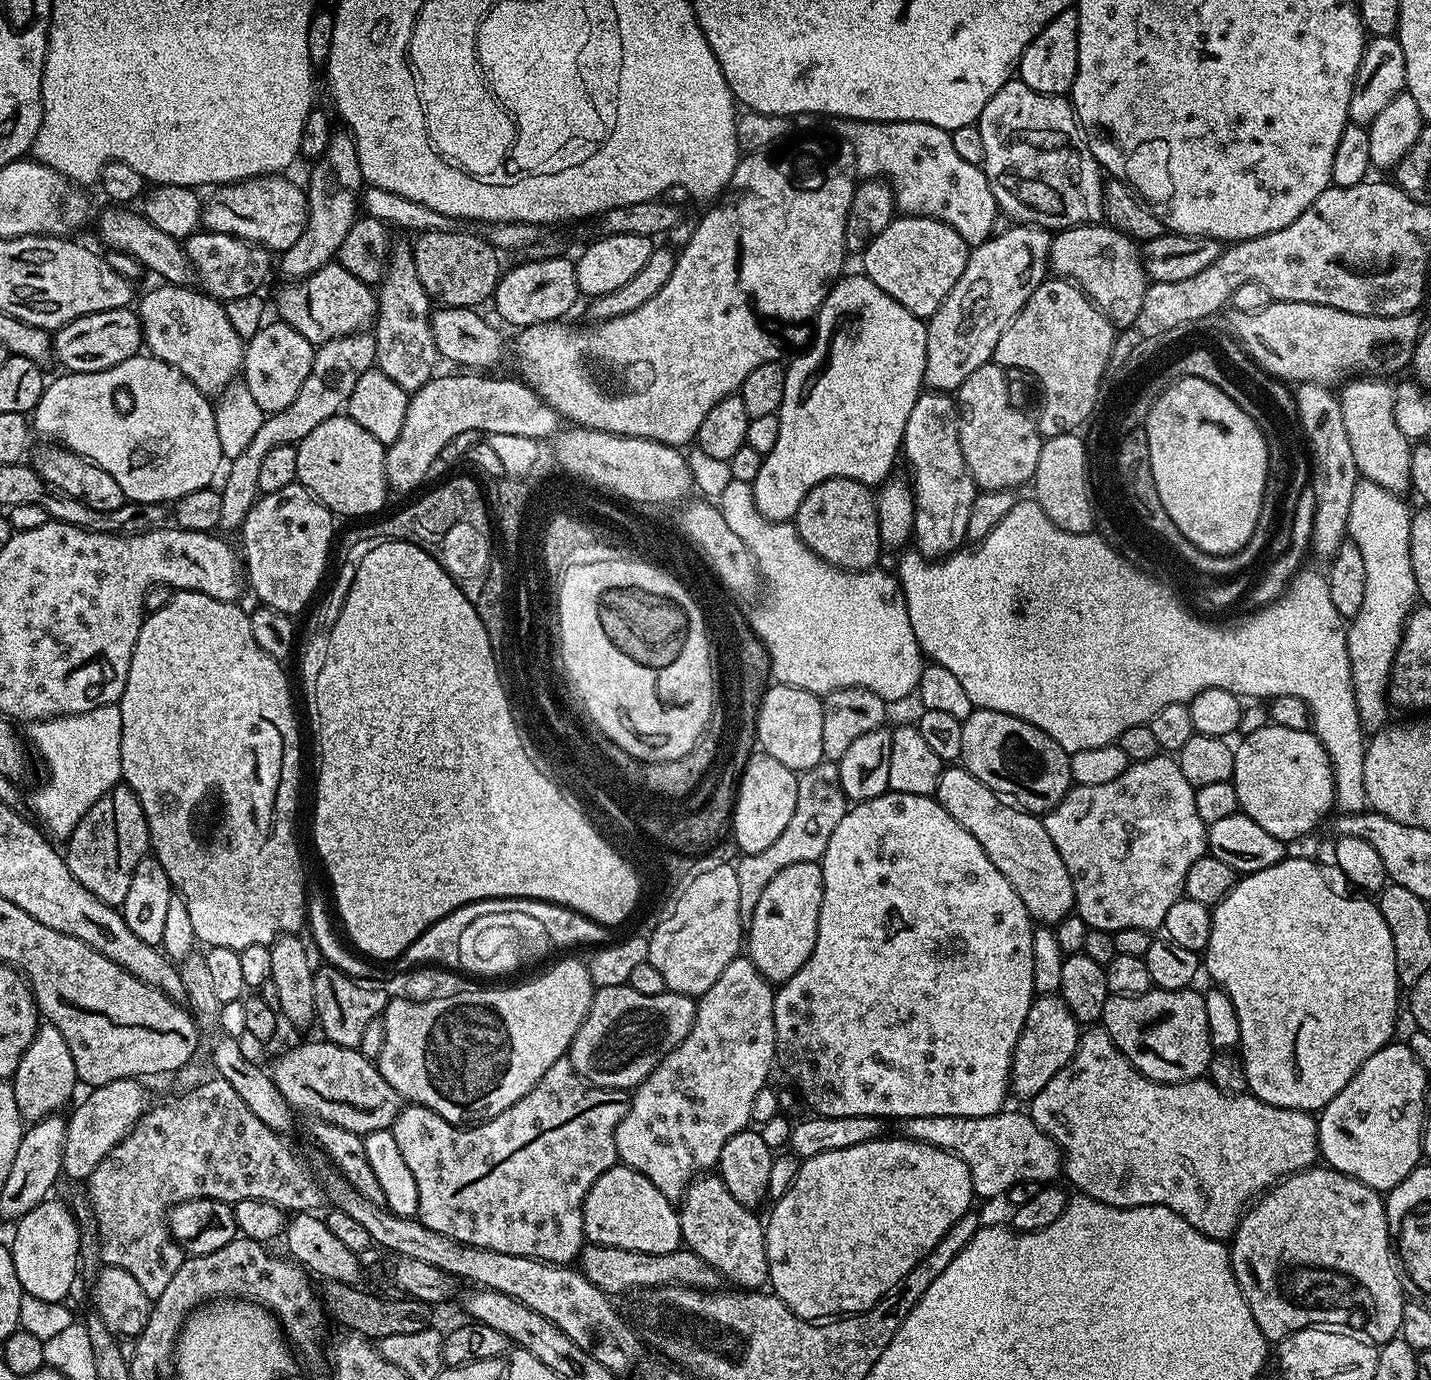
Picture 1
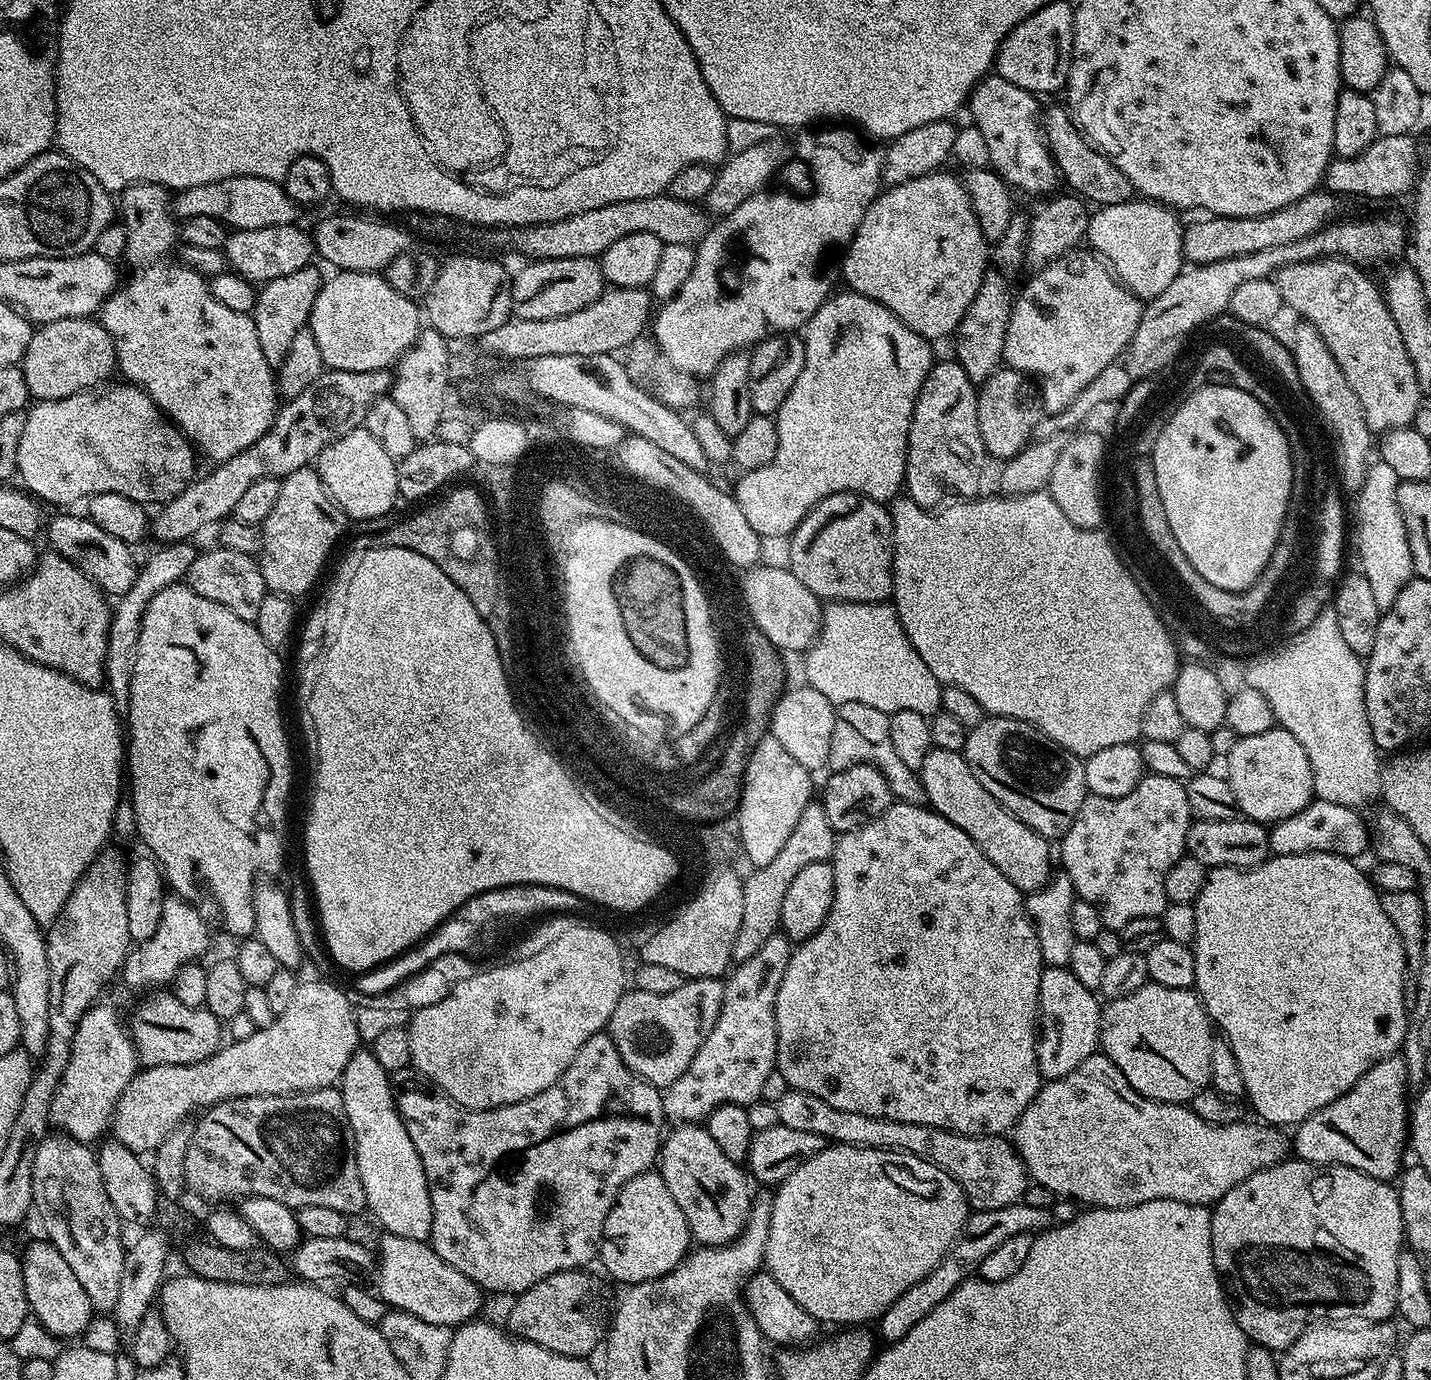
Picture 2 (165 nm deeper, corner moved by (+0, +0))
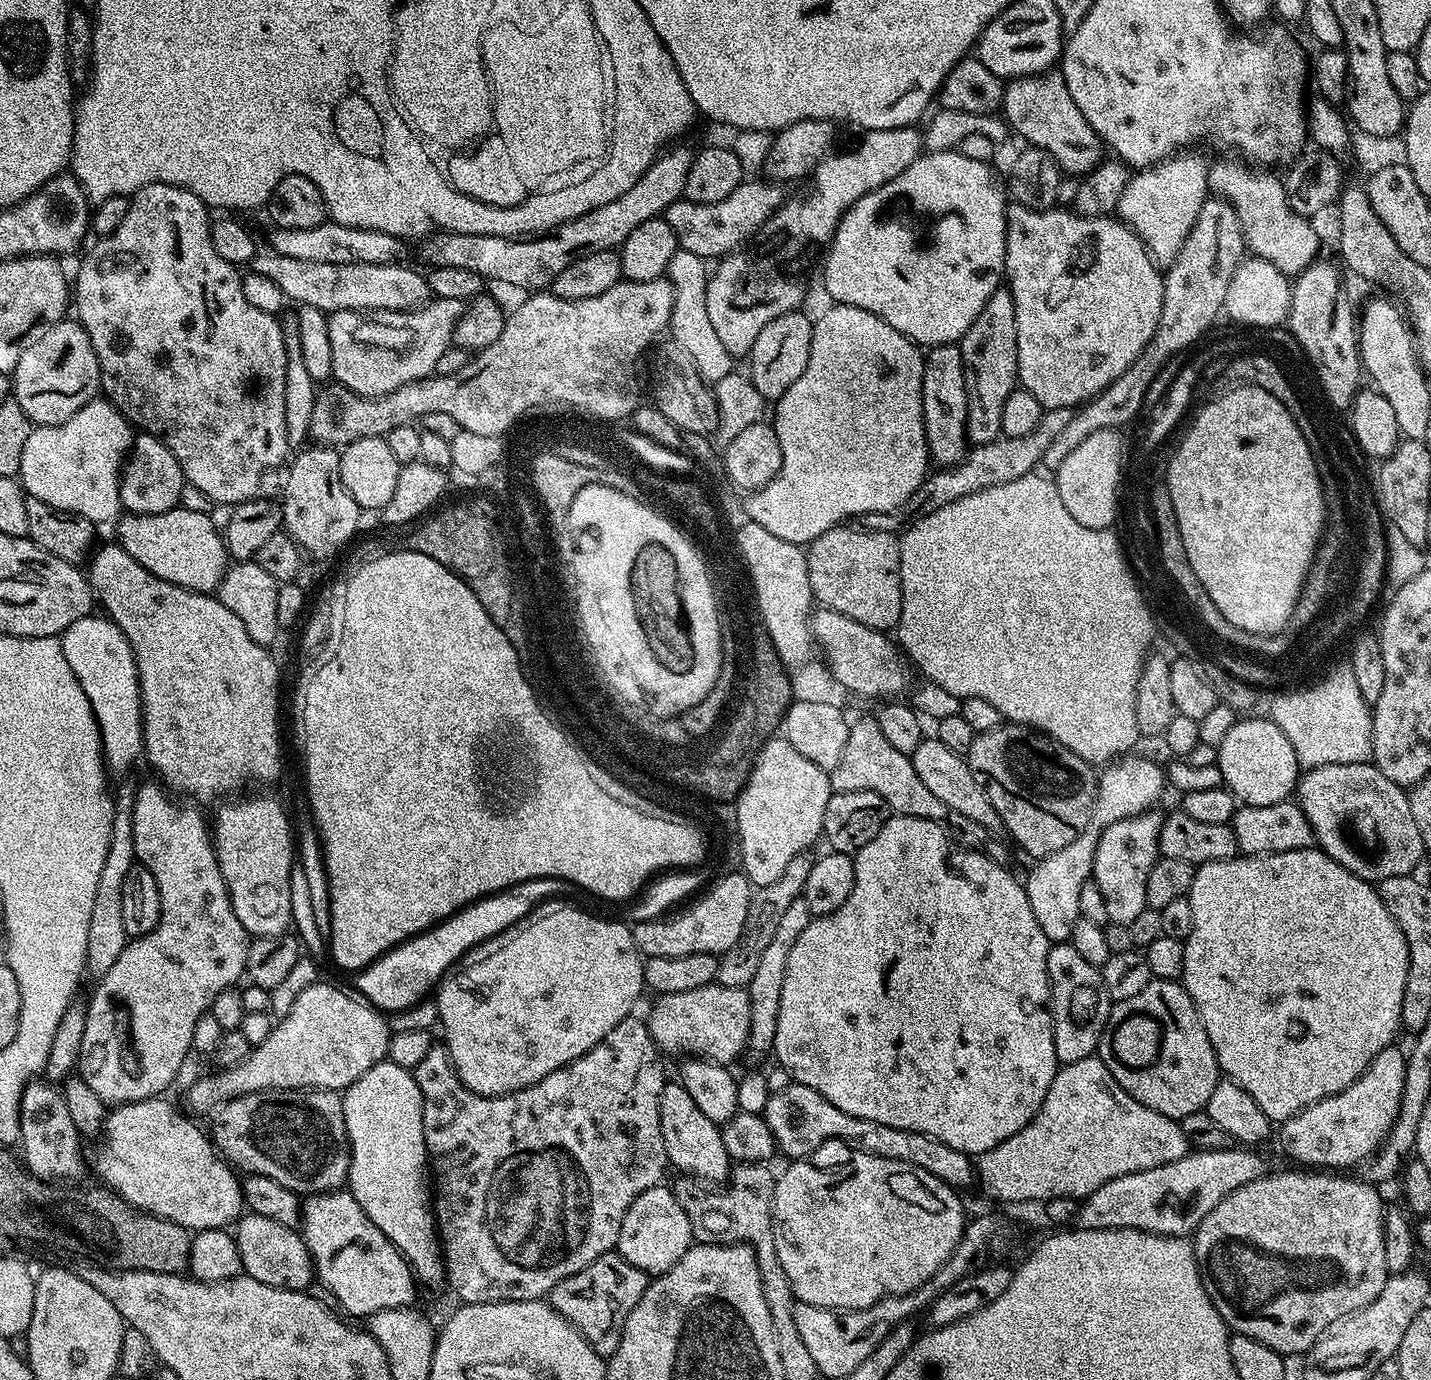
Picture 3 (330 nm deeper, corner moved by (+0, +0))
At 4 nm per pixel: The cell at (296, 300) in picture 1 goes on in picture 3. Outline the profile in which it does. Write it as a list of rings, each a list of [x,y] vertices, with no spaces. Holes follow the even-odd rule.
[[[436,298],[427,306],[414,308],[410,312],[342,310],[331,313],[328,317],[328,325],[330,326],[330,342],[334,346],[332,374],[335,383],[341,388],[349,388],[351,392],[359,396],[385,396],[398,390],[398,386],[406,382],[414,382],[433,375],[438,358],[442,358],[442,354],[446,354],[446,350],[452,344],[454,326],[458,326],[465,307],[465,301],[462,300]]]

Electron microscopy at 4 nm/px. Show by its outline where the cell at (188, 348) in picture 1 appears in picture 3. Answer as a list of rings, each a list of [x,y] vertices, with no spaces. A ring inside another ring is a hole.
[[[173,184],[142,186],[132,193],[130,210],[126,210],[126,218],[119,224],[118,230],[109,236],[99,237],[95,241],[97,244],[85,254],[76,272],[76,280],[74,276],[74,316],[86,334],[90,334],[94,354],[100,363],[100,387],[108,403],[114,405],[128,419],[128,423],[141,433],[157,436],[168,447],[170,454],[178,458],[178,466],[182,466],[185,481],[191,487],[193,484],[202,495],[209,496],[213,505],[235,506],[244,500],[253,499],[259,493],[256,491],[264,475],[280,463],[283,465],[290,456],[286,438],[286,342],[281,321],[275,315],[258,310],[246,302],[241,273],[237,265],[226,262],[226,258],[221,258],[218,250],[214,250],[214,242],[210,238],[211,229],[208,205],[190,190]]]

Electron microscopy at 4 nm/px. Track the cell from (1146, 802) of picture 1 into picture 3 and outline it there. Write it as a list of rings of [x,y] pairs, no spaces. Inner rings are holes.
[[[1145,810],[1136,816],[1122,818],[1122,822],[1114,822],[1101,832],[1098,846],[1094,850],[1092,880],[1098,890],[1102,890],[1102,898],[1106,901],[1106,914],[1111,923],[1128,925],[1148,907],[1146,878],[1150,878],[1150,870],[1160,856],[1160,831],[1163,821],[1164,816],[1161,813]]]

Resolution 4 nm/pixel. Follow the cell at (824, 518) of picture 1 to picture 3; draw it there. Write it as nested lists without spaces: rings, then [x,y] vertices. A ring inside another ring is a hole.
[[[848,527],[826,530],[826,534],[807,545],[813,601],[838,614],[846,614],[846,618],[854,618],[854,622],[862,622],[862,626],[887,633],[900,623],[902,614],[899,539],[890,532]]]

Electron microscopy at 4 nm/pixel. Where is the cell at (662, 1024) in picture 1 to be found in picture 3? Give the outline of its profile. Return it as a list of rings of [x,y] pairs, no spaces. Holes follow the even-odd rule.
[[[710,983],[698,986],[698,990],[682,990],[682,994],[663,994],[652,1008],[652,1013],[646,1016],[646,1023],[652,1041],[661,1053],[688,1052],[689,1057],[714,1060],[717,1064],[732,1066],[748,1048],[748,1035],[752,1021],[752,1007],[747,988],[724,988],[721,984]]]

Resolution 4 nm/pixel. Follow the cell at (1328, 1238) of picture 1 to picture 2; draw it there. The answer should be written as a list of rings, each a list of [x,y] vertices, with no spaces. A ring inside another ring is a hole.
[[[1285,1158],[1272,1168],[1263,1168],[1250,1174],[1238,1186],[1231,1188],[1211,1209],[1210,1238],[1214,1266],[1222,1277],[1222,1283],[1236,1313],[1238,1326],[1248,1335],[1253,1345],[1273,1350],[1283,1350],[1300,1337],[1313,1322],[1352,1322],[1357,1316],[1360,1322],[1388,1322],[1396,1312],[1398,1294],[1398,1258],[1406,1244],[1404,1219],[1400,1209],[1400,1197],[1391,1183],[1376,1180],[1353,1168],[1341,1164],[1311,1164],[1299,1158]]]

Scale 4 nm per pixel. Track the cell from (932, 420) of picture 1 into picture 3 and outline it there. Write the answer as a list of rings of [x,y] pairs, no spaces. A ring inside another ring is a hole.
[[[937,344],[927,349],[922,374],[922,414],[928,443],[928,455],[937,465],[951,466],[960,463],[969,447],[966,430],[968,395],[962,354],[956,344]]]

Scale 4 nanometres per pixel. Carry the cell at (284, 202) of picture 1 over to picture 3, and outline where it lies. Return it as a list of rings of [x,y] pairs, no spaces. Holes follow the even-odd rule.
[[[672,146],[653,160],[646,169],[614,202],[590,210],[590,214],[573,216],[572,219],[556,225],[555,228],[535,238],[513,238],[510,236],[483,236],[482,234],[454,234],[437,232],[425,239],[420,254],[428,266],[458,266],[474,270],[485,281],[501,280],[512,288],[521,288],[521,293],[535,294],[547,289],[575,260],[586,258],[586,254],[598,254],[602,250],[616,250],[630,238],[630,233],[642,226],[642,222],[657,219],[673,202],[684,195],[686,174],[690,174],[693,149]]]

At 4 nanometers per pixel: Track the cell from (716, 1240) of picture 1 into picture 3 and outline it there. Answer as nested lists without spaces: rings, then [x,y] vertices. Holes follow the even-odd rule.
[[[678,1082],[665,1083],[660,1095],[660,1129],[666,1146],[668,1163],[674,1169],[681,1168],[692,1176],[705,1176],[708,1180],[727,1181],[730,1161],[726,1146],[722,1146],[721,1125],[710,1122],[702,1110],[690,1098],[690,1094]]]

